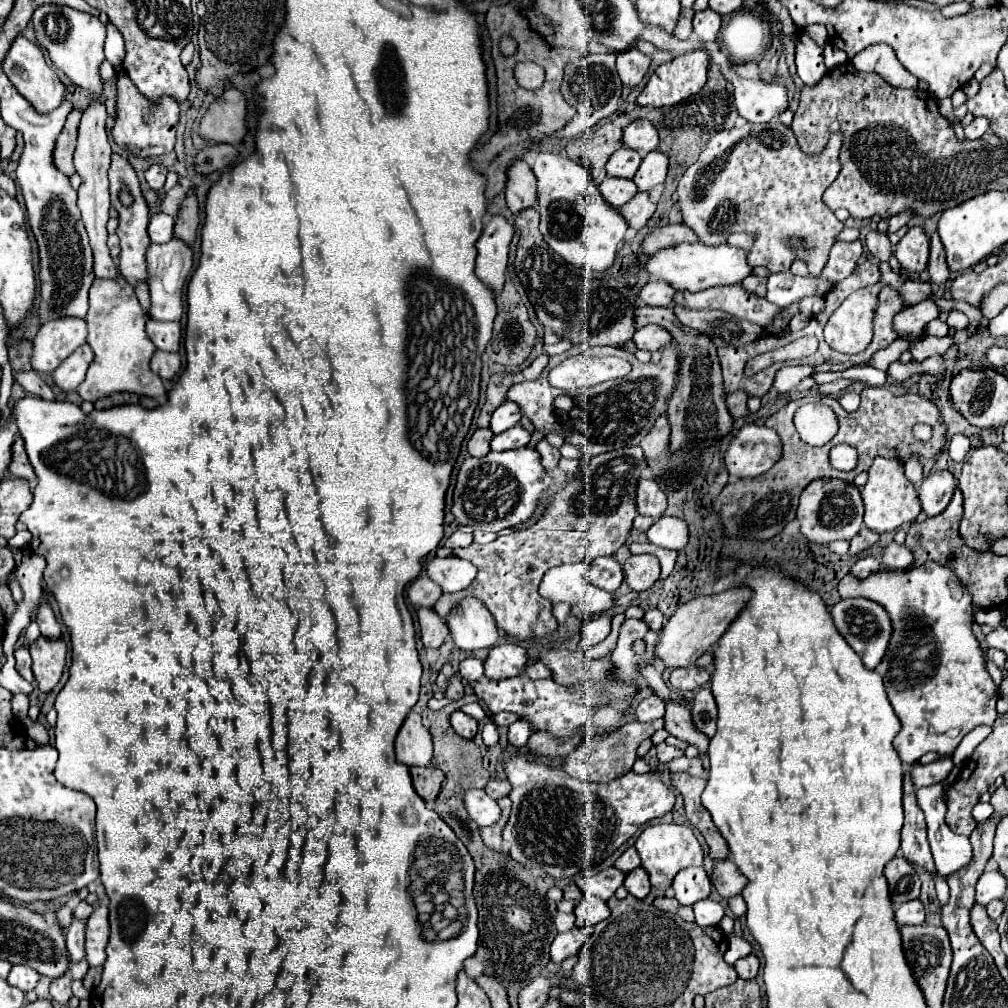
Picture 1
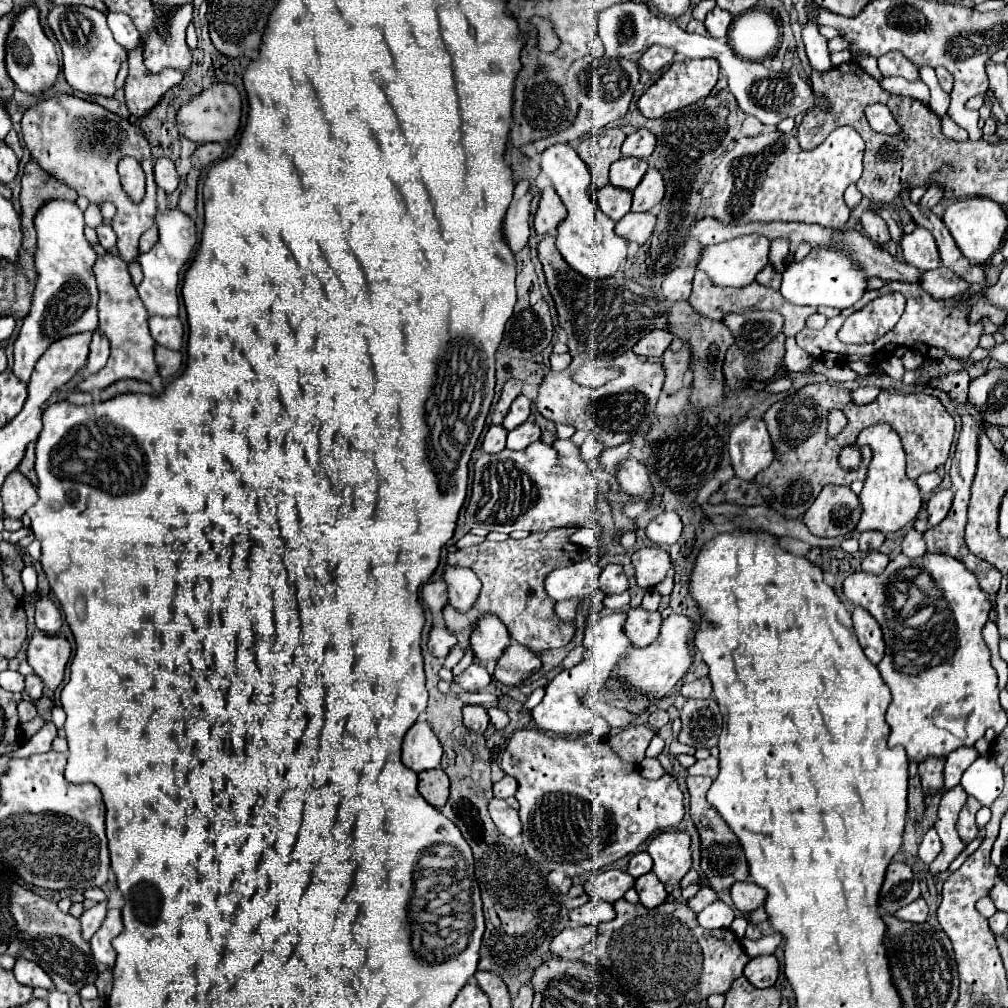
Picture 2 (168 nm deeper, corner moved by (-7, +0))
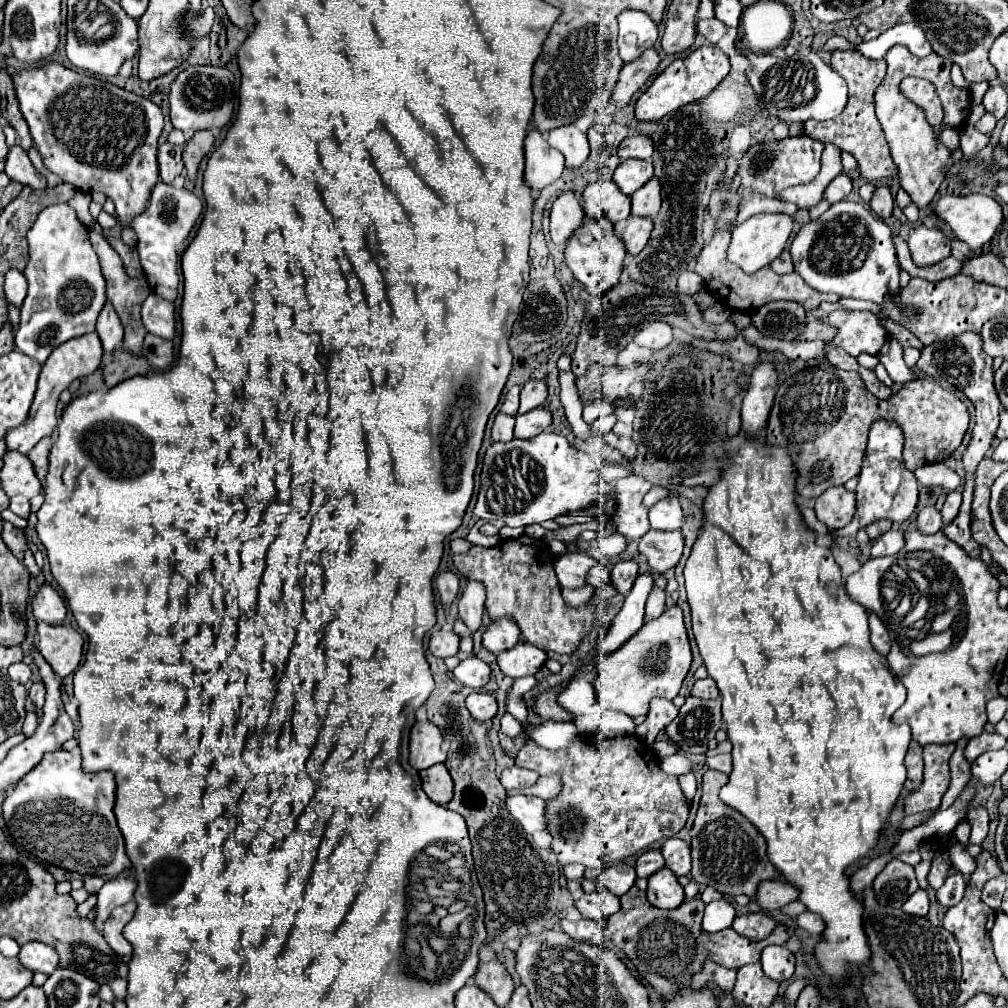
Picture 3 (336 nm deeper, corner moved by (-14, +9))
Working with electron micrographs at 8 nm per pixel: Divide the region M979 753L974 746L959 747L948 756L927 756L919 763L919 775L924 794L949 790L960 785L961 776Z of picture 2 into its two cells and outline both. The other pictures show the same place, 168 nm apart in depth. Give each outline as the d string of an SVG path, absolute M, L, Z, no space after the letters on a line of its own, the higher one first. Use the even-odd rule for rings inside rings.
M974 746L959 747L948 753L944 763L944 789L949 790L960 785L961 776L978 757L979 753Z
M927 756L918 764L924 794L937 793L944 789L944 763L946 756Z

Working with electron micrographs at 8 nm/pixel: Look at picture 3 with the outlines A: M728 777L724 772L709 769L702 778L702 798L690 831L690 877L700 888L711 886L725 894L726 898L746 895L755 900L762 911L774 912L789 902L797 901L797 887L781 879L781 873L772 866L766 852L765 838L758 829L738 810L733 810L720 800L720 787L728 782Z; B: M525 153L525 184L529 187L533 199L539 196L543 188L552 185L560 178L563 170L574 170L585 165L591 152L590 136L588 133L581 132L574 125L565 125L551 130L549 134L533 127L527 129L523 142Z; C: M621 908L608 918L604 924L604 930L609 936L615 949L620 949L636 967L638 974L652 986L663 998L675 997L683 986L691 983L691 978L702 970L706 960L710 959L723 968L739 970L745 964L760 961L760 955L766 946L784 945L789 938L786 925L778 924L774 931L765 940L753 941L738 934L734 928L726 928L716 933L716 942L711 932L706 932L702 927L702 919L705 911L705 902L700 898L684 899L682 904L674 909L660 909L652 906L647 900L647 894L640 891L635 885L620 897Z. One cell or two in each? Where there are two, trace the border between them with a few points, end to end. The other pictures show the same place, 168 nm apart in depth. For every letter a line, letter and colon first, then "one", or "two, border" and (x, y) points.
A: two, border (780, 879), (760, 881), (757, 884), (754, 899)
B: two, border (548, 134), (546, 136), (547, 141), (562, 155), (565, 168)
C: one

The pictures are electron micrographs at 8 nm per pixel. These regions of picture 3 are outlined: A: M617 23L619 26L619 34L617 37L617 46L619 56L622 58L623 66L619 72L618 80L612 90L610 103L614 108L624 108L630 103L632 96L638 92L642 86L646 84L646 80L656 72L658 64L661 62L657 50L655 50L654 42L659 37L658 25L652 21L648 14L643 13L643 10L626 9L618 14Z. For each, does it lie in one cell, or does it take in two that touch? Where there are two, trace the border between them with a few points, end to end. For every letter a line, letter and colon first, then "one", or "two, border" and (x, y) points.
A: two, border (652, 48), (645, 49), (631, 61), (623, 63)

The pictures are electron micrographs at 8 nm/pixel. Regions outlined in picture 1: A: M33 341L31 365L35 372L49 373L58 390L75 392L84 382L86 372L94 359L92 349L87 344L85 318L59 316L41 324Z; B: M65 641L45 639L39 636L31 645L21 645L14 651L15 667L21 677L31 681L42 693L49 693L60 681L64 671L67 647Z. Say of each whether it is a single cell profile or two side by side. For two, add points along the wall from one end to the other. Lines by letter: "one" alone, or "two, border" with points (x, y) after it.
A: two, border (86, 343), (80, 344), (49, 373)
B: two, border (30, 645), (28, 650), (34, 682)

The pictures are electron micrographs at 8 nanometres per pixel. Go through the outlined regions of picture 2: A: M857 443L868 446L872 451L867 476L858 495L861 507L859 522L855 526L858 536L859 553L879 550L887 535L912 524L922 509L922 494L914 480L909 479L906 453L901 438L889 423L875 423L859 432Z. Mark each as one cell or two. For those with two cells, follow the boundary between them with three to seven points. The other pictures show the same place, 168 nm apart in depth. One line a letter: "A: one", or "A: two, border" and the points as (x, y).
A: two, border (857, 534), (865, 530), (879, 530), (886, 535)

